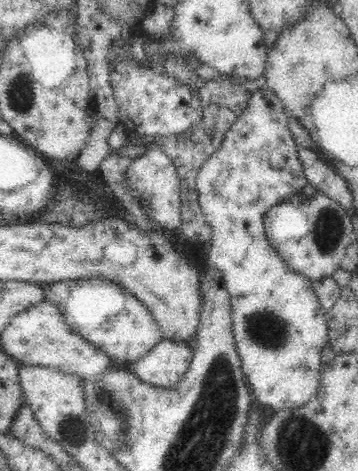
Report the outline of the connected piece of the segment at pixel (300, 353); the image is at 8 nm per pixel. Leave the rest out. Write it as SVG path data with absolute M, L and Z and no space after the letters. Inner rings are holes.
M260 82L252 86L252 95L248 107L233 123L230 131L226 133L224 143L213 153L198 170L196 176L196 185L199 195L199 205L207 219L207 222L212 228L212 237L209 239L208 253L205 261L212 269L217 269L221 273L221 283L227 289L230 296L231 316L232 316L232 331L234 332L234 343L240 356L242 372L245 375L245 381L250 384L248 389L252 389L251 397L254 399L256 407L263 409L265 406L271 407L275 411L280 409L298 409L302 405L306 405L320 387L320 367L322 359L322 350L329 345L328 343L328 318L327 311L319 304L319 299L313 288L313 281L298 272L292 271L291 267L278 255L274 246L266 237L266 228L264 228L264 219L266 213L273 207L279 204L287 203L286 199L294 195L298 195L303 187L306 187L308 180L304 173L304 166L298 158L298 145L291 135L288 127L288 119L290 115L284 108L282 101L273 93L272 90L265 88Z

